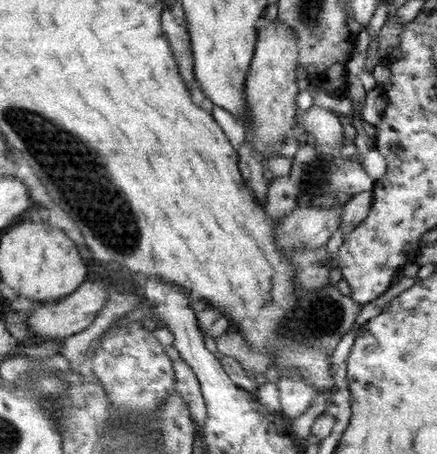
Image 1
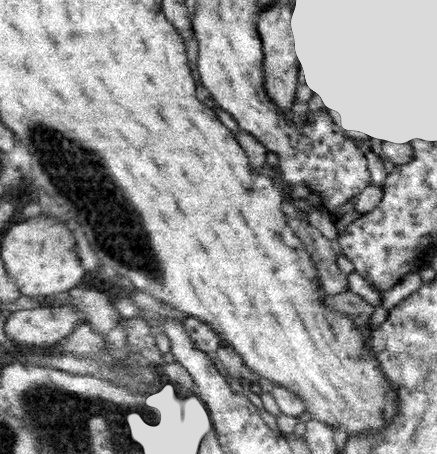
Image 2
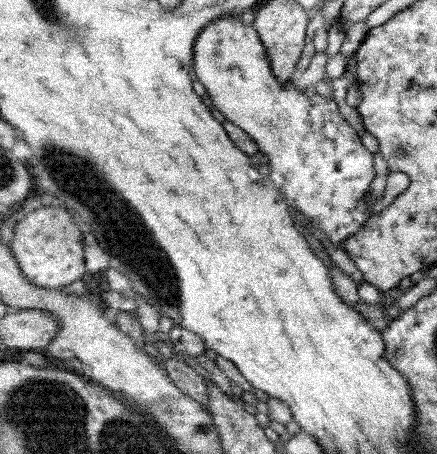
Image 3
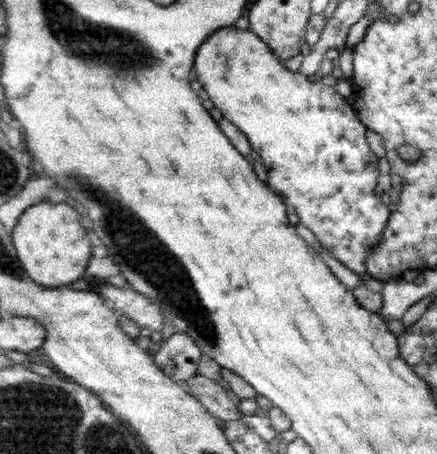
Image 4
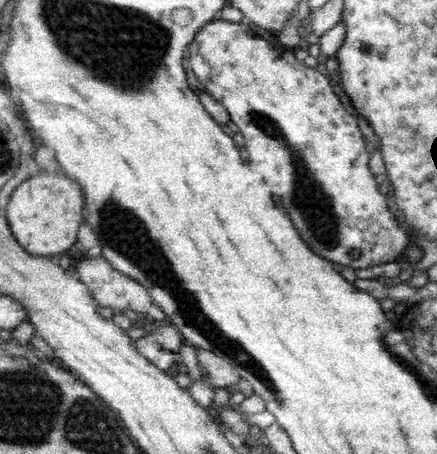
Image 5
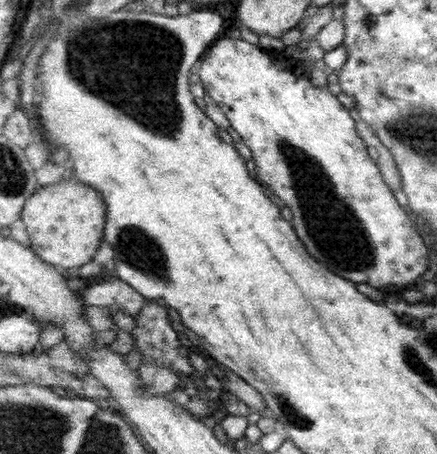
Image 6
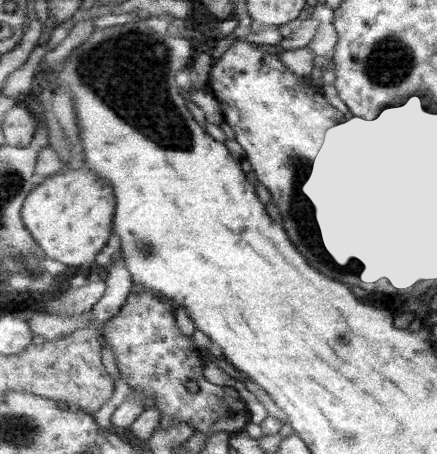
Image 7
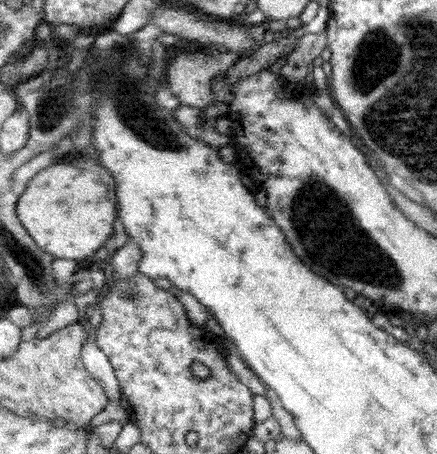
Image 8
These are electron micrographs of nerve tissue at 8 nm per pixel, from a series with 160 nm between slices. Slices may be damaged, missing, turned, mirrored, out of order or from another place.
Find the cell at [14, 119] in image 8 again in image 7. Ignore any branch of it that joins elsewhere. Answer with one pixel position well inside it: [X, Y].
[20, 125]

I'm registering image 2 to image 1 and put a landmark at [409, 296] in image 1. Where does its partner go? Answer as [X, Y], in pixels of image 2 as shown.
[418, 289]

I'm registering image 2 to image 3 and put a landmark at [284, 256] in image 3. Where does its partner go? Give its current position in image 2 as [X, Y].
[286, 254]

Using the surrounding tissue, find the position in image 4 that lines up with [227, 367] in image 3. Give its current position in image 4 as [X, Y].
[228, 369]

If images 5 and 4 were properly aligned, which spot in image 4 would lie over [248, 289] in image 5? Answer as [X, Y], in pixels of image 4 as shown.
[262, 304]

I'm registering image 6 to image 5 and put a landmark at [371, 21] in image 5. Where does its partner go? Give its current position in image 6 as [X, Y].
[383, 31]

